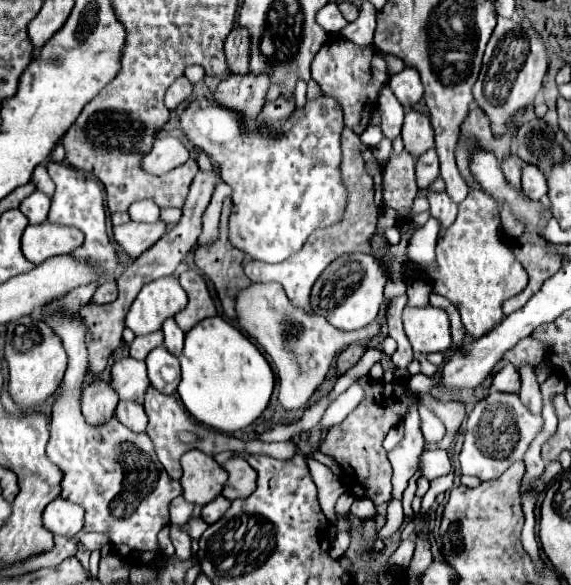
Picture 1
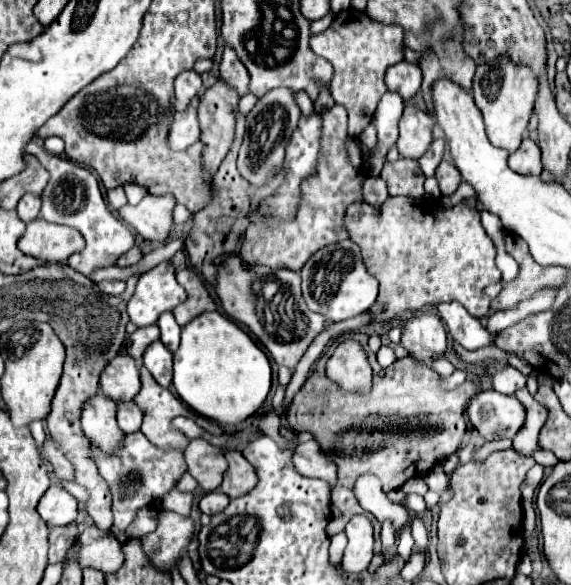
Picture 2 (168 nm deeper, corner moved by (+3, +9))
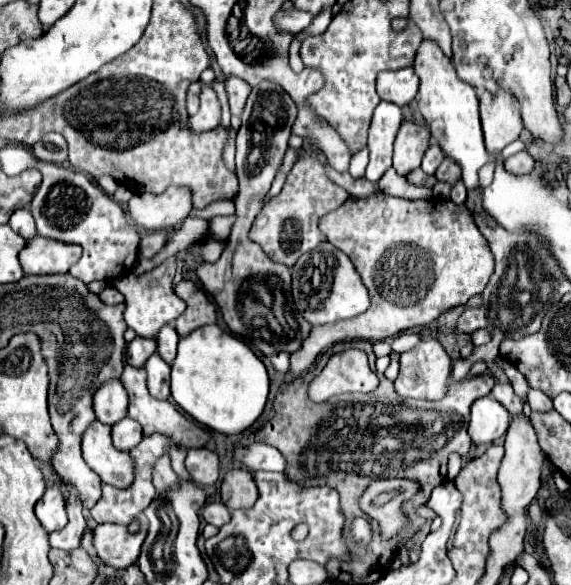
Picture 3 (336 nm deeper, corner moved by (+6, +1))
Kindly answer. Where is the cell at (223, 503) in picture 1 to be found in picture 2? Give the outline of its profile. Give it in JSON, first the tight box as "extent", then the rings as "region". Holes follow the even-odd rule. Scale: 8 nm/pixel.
{"extent":[200,491,230,515],"region":[[[212,491],[212,493],[206,493],[206,495],[200,499],[200,511],[206,513],[206,515],[216,515],[216,513],[220,513],[222,509],[226,509],[228,503],[230,503],[228,495],[224,495],[222,491]]]}

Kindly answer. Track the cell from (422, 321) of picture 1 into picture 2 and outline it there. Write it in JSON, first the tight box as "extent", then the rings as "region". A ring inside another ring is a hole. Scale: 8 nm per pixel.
{"extent":[400,311,448,365],"region":[[[422,311],[404,325],[400,345],[414,361],[428,365],[446,353],[448,335],[444,323],[436,313]]]}

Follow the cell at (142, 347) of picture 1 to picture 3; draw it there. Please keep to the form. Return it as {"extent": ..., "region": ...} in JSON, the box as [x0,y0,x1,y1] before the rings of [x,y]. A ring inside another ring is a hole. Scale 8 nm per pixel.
{"extent":[125,337,157,367],"region":[[[135,337],[127,345],[127,355],[125,361],[133,367],[143,367],[145,361],[157,351],[157,341],[155,339],[145,339],[145,337]]]}

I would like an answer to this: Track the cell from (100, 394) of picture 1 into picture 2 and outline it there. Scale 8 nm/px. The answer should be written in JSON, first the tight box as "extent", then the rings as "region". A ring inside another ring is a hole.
{"extent":[82,393,124,453],"region":[[[102,393],[86,401],[82,407],[82,433],[90,445],[104,453],[116,453],[124,441],[124,433],[116,425],[116,403]]]}

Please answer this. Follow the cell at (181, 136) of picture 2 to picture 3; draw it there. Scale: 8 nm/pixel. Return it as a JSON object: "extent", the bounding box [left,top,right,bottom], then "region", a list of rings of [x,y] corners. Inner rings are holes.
{"extent":[187,85,221,133],"region":[[[203,85],[201,107],[193,117],[189,117],[187,127],[191,133],[205,133],[205,131],[211,131],[219,125],[219,117],[221,117],[221,109],[219,109],[215,91],[209,85]]]}

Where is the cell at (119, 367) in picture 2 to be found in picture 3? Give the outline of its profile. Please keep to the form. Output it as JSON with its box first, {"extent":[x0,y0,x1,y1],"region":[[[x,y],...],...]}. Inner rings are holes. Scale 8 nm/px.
{"extent":[93,379,129,425],"region":[[[111,379],[95,393],[93,409],[99,421],[115,425],[119,419],[127,415],[127,405],[129,405],[129,395],[121,379]]]}

